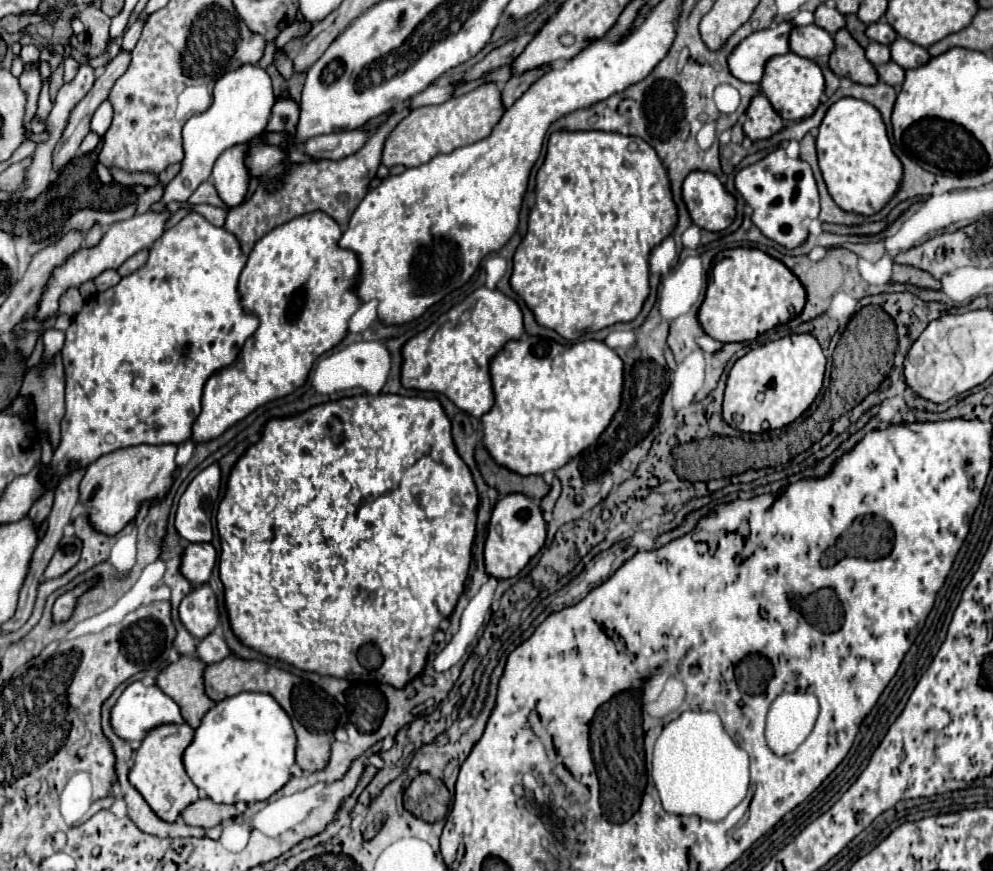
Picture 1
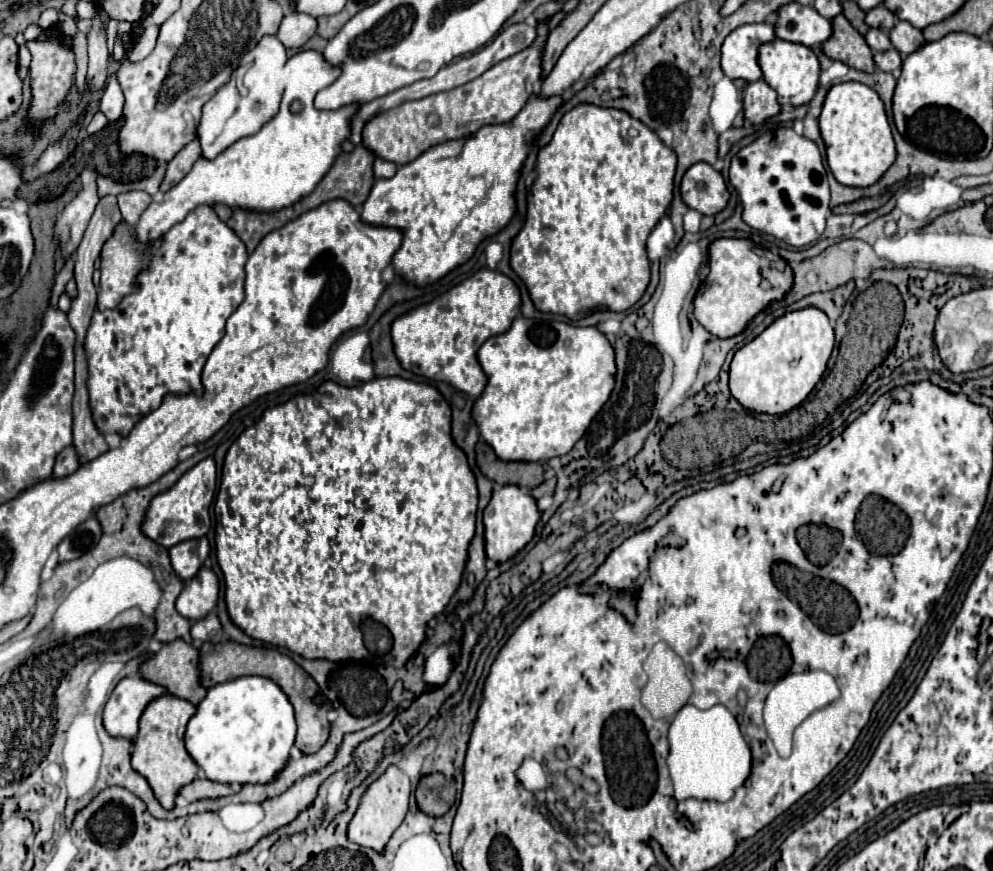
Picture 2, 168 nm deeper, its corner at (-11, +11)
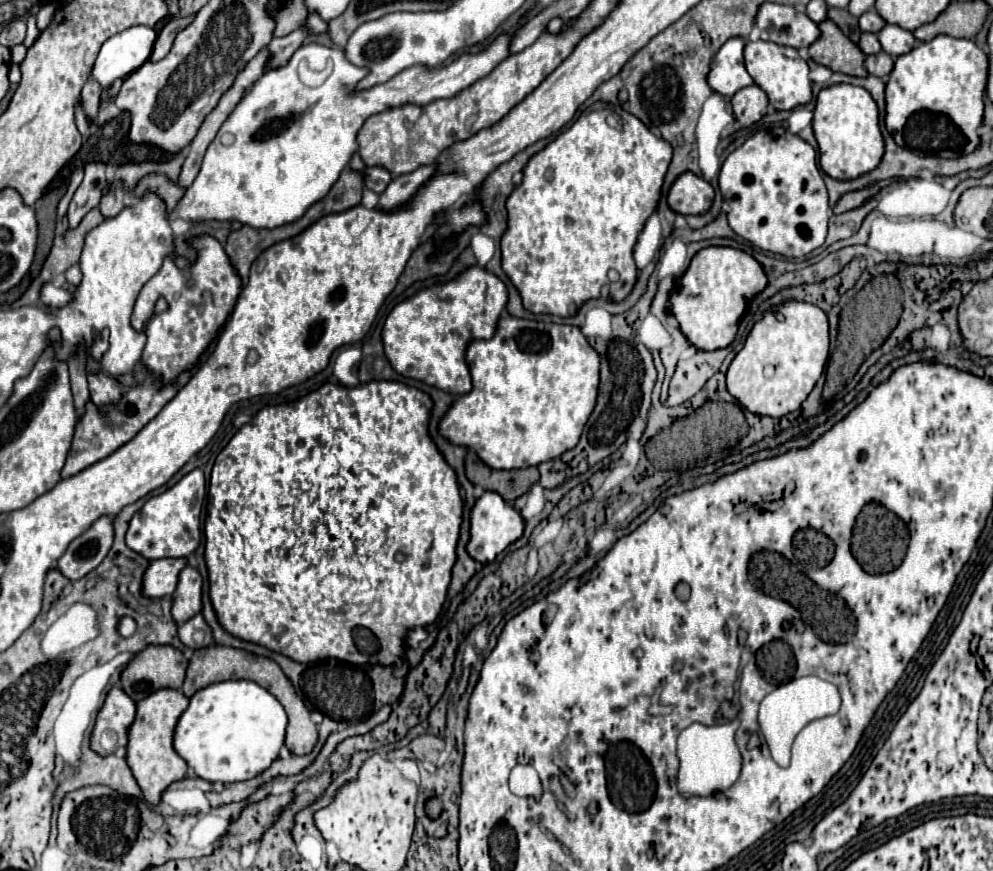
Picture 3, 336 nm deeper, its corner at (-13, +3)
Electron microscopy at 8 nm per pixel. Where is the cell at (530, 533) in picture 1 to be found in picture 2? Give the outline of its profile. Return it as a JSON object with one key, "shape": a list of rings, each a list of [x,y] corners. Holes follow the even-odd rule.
{"shape":[[[503,485],[499,491],[495,489],[489,505],[483,509],[485,555],[497,563],[507,561],[533,539],[537,521],[539,521],[539,509],[535,499],[527,491],[519,489],[517,485]]]}

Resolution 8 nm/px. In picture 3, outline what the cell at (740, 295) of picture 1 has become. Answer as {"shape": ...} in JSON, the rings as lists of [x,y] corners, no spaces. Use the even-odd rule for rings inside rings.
{"shape":[[[707,247],[693,259],[685,275],[671,291],[671,313],[679,321],[685,337],[705,351],[729,347],[739,329],[739,319],[747,309],[747,301],[767,287],[767,273],[749,253],[733,247]]]}

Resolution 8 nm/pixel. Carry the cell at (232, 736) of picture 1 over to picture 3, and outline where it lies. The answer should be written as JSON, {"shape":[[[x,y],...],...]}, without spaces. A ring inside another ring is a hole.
{"shape":[[[223,681],[197,691],[185,713],[179,717],[175,727],[175,751],[187,761],[187,765],[197,773],[197,777],[209,783],[237,783],[249,781],[269,769],[269,765],[279,759],[279,751],[285,745],[287,733],[287,713],[283,705],[261,685],[253,681]]]}

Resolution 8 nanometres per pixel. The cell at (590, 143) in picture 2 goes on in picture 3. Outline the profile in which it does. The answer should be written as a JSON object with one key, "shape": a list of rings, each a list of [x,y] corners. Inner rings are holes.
{"shape":[[[601,101],[585,109],[569,129],[561,131],[555,141],[531,157],[521,185],[507,199],[509,229],[501,237],[503,271],[519,289],[527,311],[569,317],[583,303],[599,299],[605,283],[609,283],[609,301],[615,303],[633,291],[639,275],[633,249],[647,219],[657,211],[671,157],[671,145],[655,137],[635,115]],[[609,269],[619,273],[621,279],[617,283],[609,281]]]}

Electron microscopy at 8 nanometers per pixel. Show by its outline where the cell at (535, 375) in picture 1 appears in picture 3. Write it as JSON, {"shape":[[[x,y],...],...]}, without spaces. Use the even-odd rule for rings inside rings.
{"shape":[[[505,315],[499,319],[497,333],[491,339],[473,341],[467,347],[467,365],[471,369],[473,389],[459,397],[439,423],[439,433],[451,443],[473,447],[491,469],[541,465],[561,457],[579,443],[581,431],[597,403],[601,367],[599,353],[589,345],[579,327]]]}

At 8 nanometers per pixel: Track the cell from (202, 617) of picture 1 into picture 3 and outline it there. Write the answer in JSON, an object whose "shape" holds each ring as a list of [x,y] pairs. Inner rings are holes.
{"shape":[[[185,567],[183,573],[179,575],[179,585],[173,595],[173,619],[177,625],[187,623],[191,617],[201,613],[203,609],[203,579],[197,569]]]}

